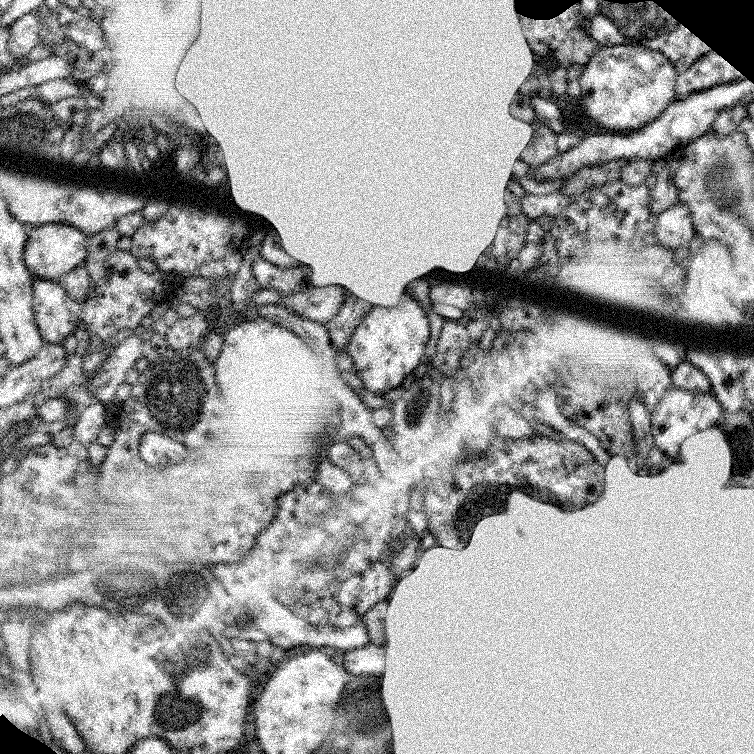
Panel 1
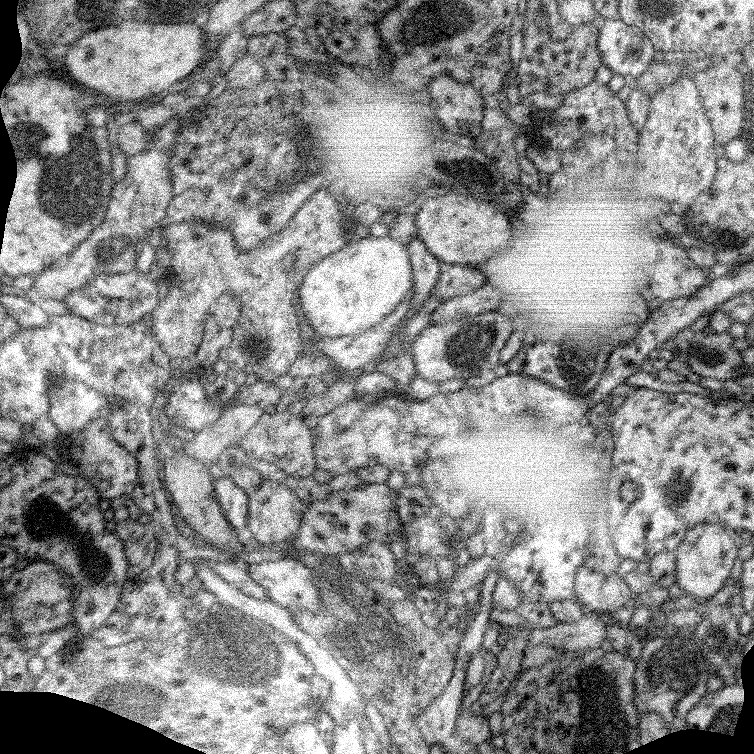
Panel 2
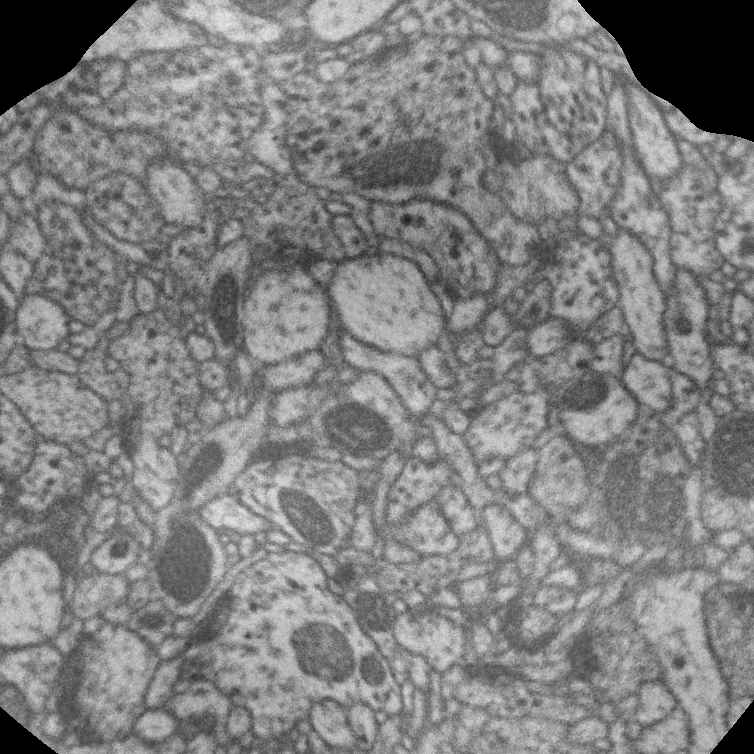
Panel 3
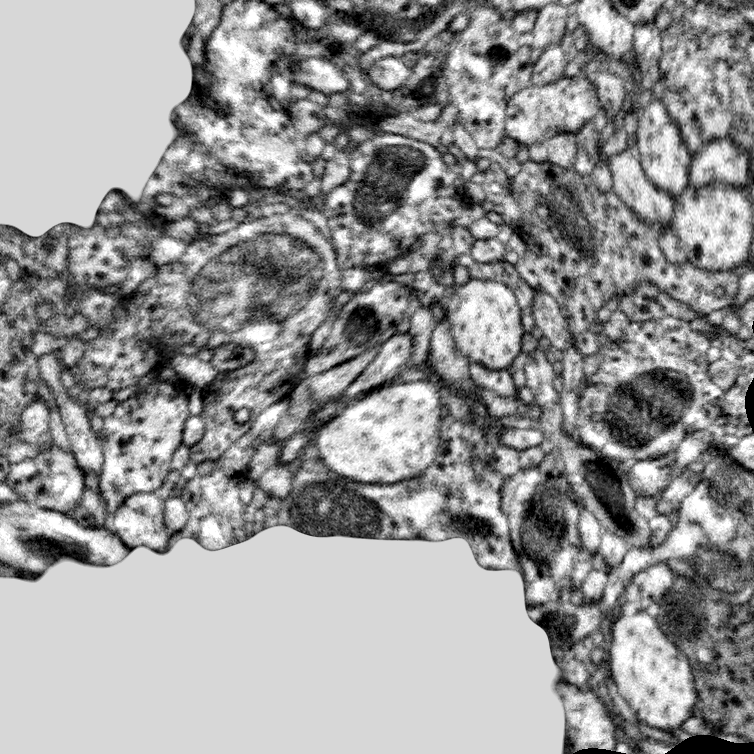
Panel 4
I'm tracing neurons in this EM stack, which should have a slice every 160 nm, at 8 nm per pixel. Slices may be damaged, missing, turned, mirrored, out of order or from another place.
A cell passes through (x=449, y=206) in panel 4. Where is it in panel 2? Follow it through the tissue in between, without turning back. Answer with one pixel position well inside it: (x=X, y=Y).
(x=568, y=344)

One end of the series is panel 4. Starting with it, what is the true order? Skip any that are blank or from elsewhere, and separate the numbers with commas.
4, 1, 2, 3

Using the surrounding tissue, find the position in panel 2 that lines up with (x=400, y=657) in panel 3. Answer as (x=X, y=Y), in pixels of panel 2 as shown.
(x=592, y=549)

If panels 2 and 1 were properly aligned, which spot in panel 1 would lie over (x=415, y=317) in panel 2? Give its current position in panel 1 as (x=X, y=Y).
(x=288, y=297)

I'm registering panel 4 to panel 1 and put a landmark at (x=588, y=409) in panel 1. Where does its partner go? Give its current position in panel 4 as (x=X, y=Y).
(x=643, y=295)

